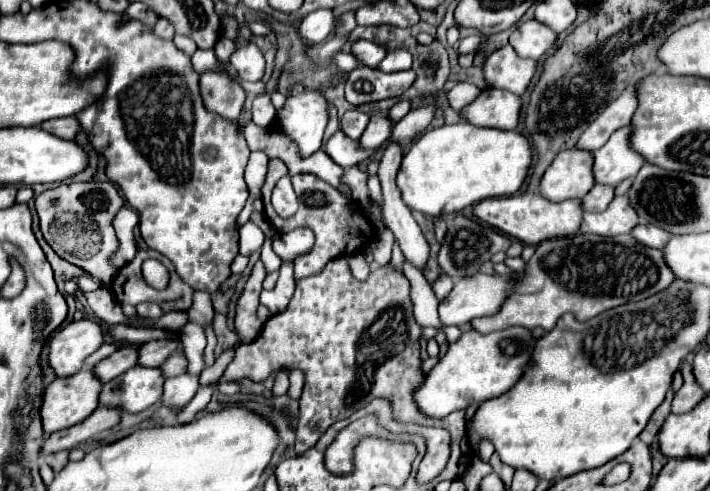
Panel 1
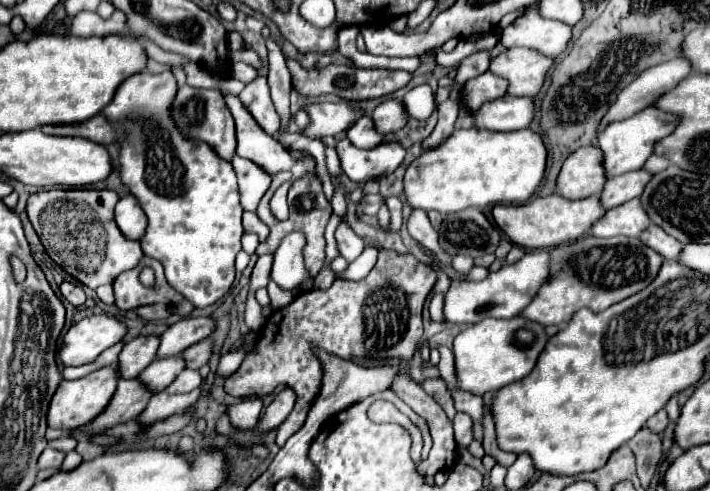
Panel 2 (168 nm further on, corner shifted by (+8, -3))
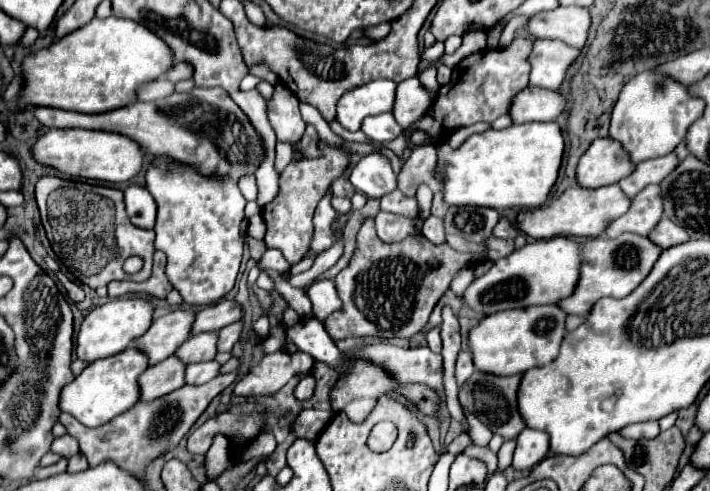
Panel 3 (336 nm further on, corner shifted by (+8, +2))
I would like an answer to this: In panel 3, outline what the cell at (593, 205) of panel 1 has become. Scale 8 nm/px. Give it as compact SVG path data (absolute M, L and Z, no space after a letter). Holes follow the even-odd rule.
M668 153L658 159L648 159L636 165L636 169L618 181L618 187L624 191L626 197L634 197L640 189L644 189L650 183L660 183L674 167L678 165L678 159L674 153Z

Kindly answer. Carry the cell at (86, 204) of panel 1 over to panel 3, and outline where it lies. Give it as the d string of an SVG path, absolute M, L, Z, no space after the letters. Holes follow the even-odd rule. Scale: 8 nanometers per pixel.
M42 177L36 183L36 203L54 253L78 281L98 289L114 279L144 281L150 277L154 233L138 229L128 221L120 189L90 185L84 181L68 181L60 177ZM134 255L142 257L144 267L138 273L126 273L122 269L124 261Z

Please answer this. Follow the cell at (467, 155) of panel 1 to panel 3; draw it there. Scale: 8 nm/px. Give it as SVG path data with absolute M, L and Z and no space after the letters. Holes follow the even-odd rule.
M522 123L510 125L506 129L488 129L484 133L470 135L458 149L452 149L448 143L438 145L438 163L434 177L442 175L440 191L444 203L448 205L474 205L474 207L494 207L494 209L526 209L538 207L546 201L562 163L564 137L556 123Z

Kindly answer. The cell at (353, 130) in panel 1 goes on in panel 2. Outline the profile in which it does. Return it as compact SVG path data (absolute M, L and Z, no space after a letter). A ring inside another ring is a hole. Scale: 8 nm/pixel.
M368 116L360 118L360 120L348 130L346 136L348 136L348 140L350 140L354 146L358 146L358 148L378 146L378 144L384 142L384 138L386 138L386 134L382 134L382 132L378 132L378 130L374 128L372 118L368 118Z

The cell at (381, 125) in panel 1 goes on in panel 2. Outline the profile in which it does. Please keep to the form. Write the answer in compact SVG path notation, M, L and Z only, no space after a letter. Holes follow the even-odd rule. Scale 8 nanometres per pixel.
M390 98L390 100L384 100L372 112L372 120L376 124L376 130L380 130L384 134L390 134L390 132L396 132L396 130L400 130L400 128L406 126L408 112L406 112L402 100Z

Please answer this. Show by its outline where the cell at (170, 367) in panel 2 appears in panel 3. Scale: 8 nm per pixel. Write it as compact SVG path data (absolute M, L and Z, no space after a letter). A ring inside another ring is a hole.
M200 333L186 339L180 349L176 349L174 357L178 357L184 365L210 361L216 355L216 333Z

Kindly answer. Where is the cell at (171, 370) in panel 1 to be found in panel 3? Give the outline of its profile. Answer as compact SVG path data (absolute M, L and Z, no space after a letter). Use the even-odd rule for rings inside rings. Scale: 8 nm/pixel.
M232 323L232 325L226 325L224 329L220 329L216 349L218 351L230 351L234 347L234 343L238 341L240 331L242 331L242 323Z

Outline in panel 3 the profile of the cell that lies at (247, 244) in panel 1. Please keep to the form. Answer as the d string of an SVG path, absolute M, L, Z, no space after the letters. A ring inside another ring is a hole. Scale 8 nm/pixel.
M254 215L250 219L250 223L248 223L248 235L254 237L254 239L262 239L264 233L266 233L266 225L264 225L262 217L260 215Z

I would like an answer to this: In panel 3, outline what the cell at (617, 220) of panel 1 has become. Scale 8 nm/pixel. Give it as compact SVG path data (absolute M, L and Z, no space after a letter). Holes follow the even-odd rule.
M648 185L632 199L630 209L624 213L624 217L618 217L606 227L606 235L608 237L620 237L620 233L648 235L660 219L662 219L660 187Z

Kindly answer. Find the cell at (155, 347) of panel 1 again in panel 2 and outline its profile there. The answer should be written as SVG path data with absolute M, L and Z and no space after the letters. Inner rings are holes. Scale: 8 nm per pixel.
M210 316L204 318L182 318L176 324L172 324L162 336L160 336L160 350L158 358L168 358L182 354L184 348L190 348L192 344L208 338L216 330L216 320Z

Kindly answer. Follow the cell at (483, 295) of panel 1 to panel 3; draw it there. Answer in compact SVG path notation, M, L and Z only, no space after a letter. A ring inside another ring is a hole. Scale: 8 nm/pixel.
M552 237L544 241L528 241L504 259L498 259L488 273L478 277L462 295L462 303L472 311L492 315L504 309L548 305L572 293L578 281L580 253L578 243L570 237Z

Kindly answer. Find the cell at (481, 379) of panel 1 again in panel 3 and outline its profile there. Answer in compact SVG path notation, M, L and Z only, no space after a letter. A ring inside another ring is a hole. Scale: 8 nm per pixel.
M532 305L528 309L508 309L484 317L468 333L474 367L486 375L520 375L528 369L548 365L556 359L560 341L564 339L564 311L556 305Z

